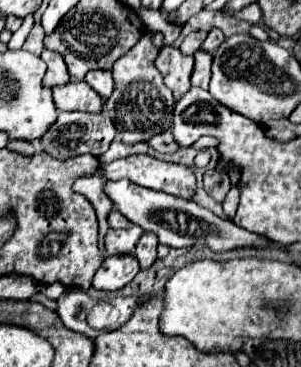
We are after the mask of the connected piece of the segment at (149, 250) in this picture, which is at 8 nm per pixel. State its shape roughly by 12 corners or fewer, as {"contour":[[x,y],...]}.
{"contour":[[145,232],[135,248],[141,270],[157,260],[157,236]]}

